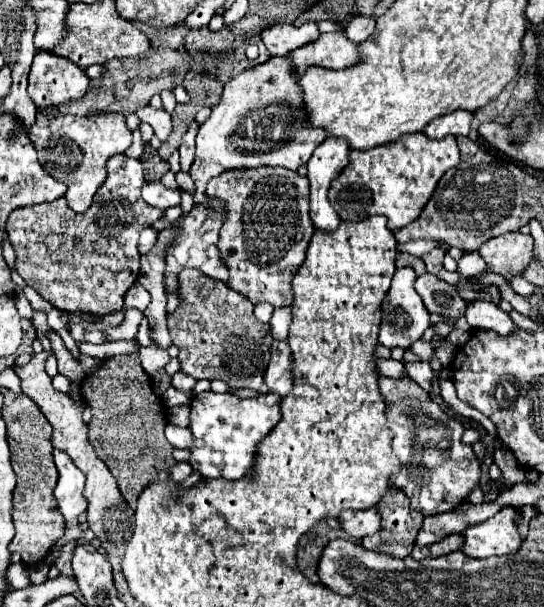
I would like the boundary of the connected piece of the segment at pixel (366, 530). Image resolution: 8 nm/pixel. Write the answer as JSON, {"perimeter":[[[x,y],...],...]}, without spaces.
{"perimeter":[[[376,509],[344,511],[340,515],[340,521],[344,531],[354,539],[362,539],[380,531],[380,513],[376,513]]]}

